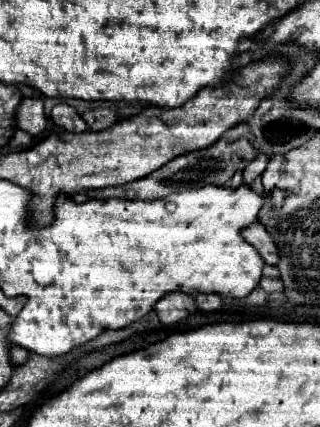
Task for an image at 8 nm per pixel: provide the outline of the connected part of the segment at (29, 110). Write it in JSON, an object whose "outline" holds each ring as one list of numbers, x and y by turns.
{"outline":[[25,98,17,108,17,126,31,136,39,136,47,124,43,102,39,98]]}

